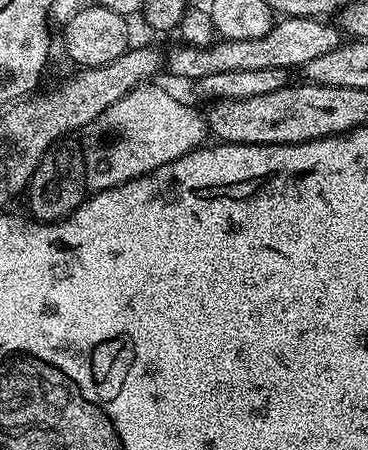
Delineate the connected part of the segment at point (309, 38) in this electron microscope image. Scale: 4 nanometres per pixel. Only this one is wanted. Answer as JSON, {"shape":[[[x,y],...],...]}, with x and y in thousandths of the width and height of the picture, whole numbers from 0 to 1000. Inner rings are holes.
{"shape":[[[764,38],[745,49],[742,62],[715,82],[693,91],[628,91],[601,87],[571,104],[508,104],[481,100],[454,122],[454,158],[481,176],[533,180],[573,162],[628,162],[639,153],[758,153],[774,158],[785,149],[823,153],[834,136],[856,136],[856,127],[878,127],[883,118],[916,111],[932,93],[932,78],[902,49],[883,42],[826,42],[823,38]]]}

